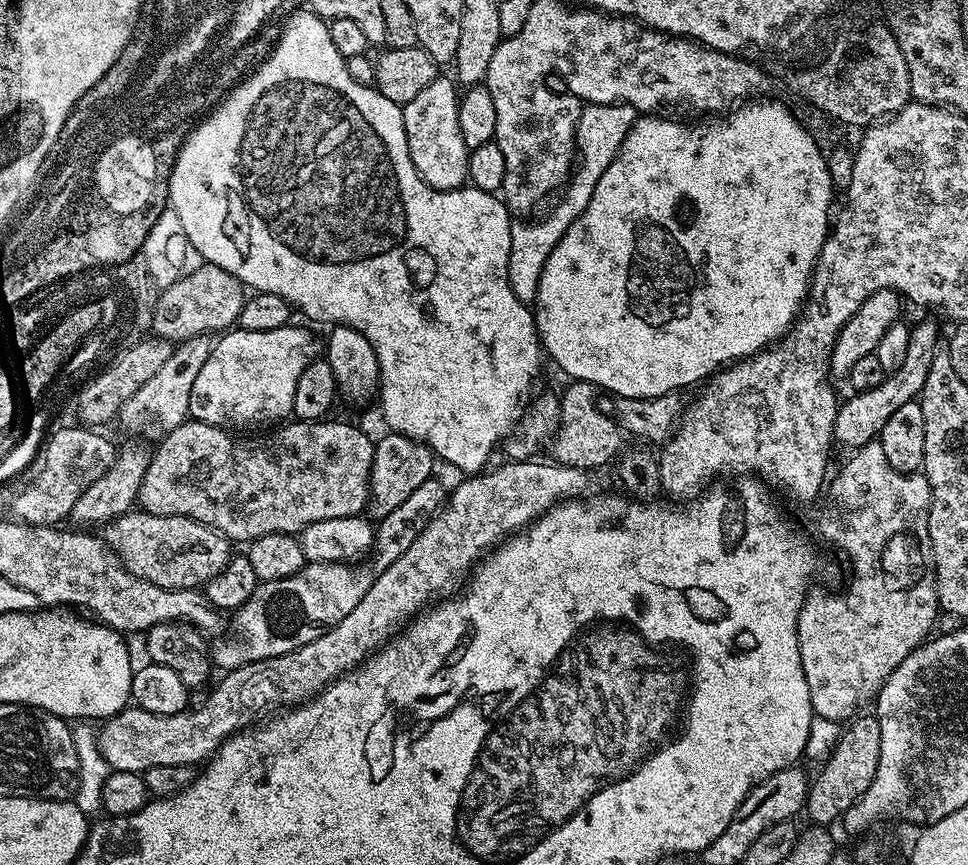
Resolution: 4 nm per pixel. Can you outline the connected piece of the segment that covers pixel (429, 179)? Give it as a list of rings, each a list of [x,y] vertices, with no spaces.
[[[444,74],[437,75],[426,90],[420,91],[415,98],[410,98],[408,104],[403,105],[404,129],[406,130],[406,142],[410,150],[410,158],[418,170],[421,178],[431,186],[445,192],[451,188],[463,188],[468,180],[468,153],[470,149],[466,142],[462,142],[462,130],[458,130],[458,110],[460,109],[460,96],[458,84],[455,79],[447,80]]]

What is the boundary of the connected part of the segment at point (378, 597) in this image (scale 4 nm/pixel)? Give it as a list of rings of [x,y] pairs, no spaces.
[[[524,458],[517,464],[500,464],[497,468],[489,467],[479,474],[469,475],[456,489],[447,493],[444,506],[414,538],[410,550],[402,554],[390,566],[379,569],[376,581],[366,590],[362,602],[330,630],[323,632],[314,642],[298,646],[290,654],[278,654],[274,658],[255,660],[223,673],[216,684],[216,689],[208,696],[208,701],[197,712],[151,712],[135,706],[124,707],[122,711],[103,721],[104,729],[99,729],[98,743],[102,758],[106,758],[109,769],[113,772],[143,773],[154,766],[193,766],[203,765],[212,759],[216,751],[236,733],[251,728],[265,715],[267,708],[275,704],[295,706],[305,704],[313,696],[324,691],[329,684],[339,680],[348,672],[359,668],[369,656],[375,656],[389,640],[393,639],[413,618],[421,615],[433,602],[453,595],[456,587],[469,579],[470,573],[477,567],[478,561],[501,540],[525,529],[533,520],[539,520],[543,512],[549,512],[554,505],[572,502],[588,488],[589,473],[583,468],[571,468],[565,464],[549,462],[539,464],[536,458]]]

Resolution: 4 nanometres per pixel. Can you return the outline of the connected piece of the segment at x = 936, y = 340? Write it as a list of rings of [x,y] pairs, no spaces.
[[[913,327],[909,334],[909,346],[907,347],[906,358],[902,366],[891,374],[885,375],[882,383],[867,390],[857,391],[848,401],[841,403],[836,409],[836,421],[832,435],[837,445],[845,444],[848,450],[855,450],[863,444],[869,444],[871,440],[877,439],[886,426],[886,422],[906,402],[917,399],[926,386],[926,377],[930,374],[930,366],[934,363],[936,353],[942,344],[940,332],[936,328]]]

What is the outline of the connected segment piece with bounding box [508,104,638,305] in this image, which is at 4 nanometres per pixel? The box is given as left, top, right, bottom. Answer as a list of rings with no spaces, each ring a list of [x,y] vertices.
[[[589,104],[581,107],[576,127],[574,167],[571,176],[568,177],[568,183],[555,197],[556,205],[549,212],[541,211],[537,220],[524,218],[521,219],[524,220],[521,224],[519,221],[512,225],[508,277],[510,290],[514,290],[516,297],[524,304],[531,305],[535,301],[540,275],[546,266],[546,258],[550,258],[550,250],[558,246],[558,242],[564,237],[566,230],[570,230],[570,226],[582,214],[582,210],[590,206],[590,198],[594,194],[594,186],[598,186],[598,178],[606,174],[606,166],[610,166],[610,162],[614,162],[614,158],[620,153],[622,142],[636,119],[636,108],[629,104]]]

